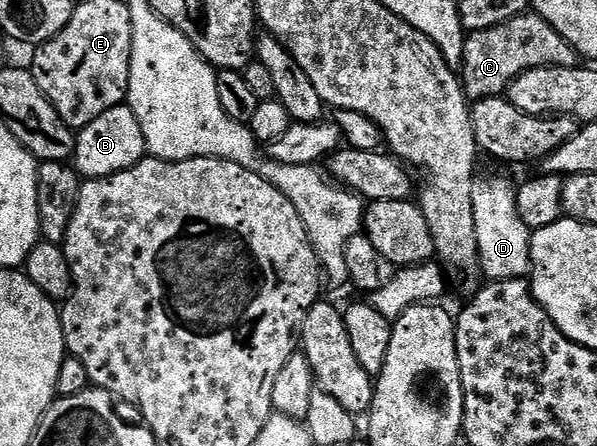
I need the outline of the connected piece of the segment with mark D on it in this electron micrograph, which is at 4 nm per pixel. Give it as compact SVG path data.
M491 176L488 180L476 179L473 186L473 222L477 226L477 250L479 251L479 267L488 281L522 280L531 274L531 233L532 229L521 222L517 214L515 188L507 180L499 176Z

